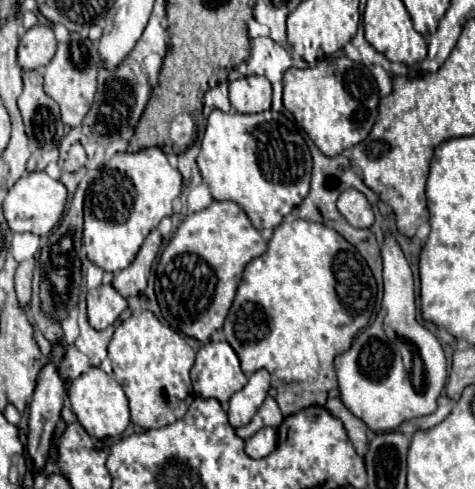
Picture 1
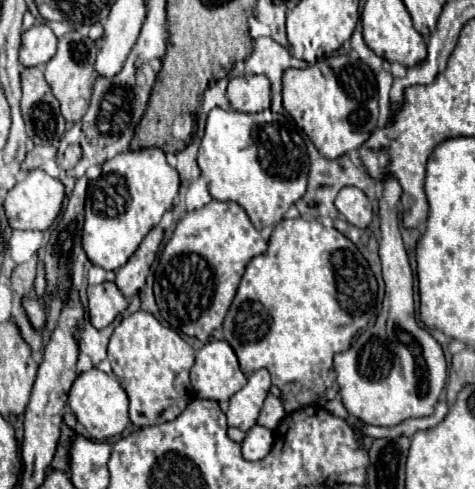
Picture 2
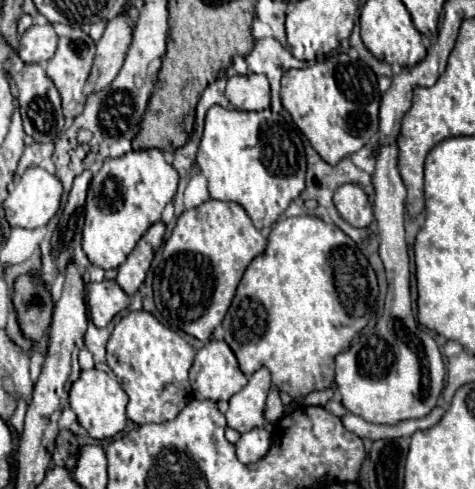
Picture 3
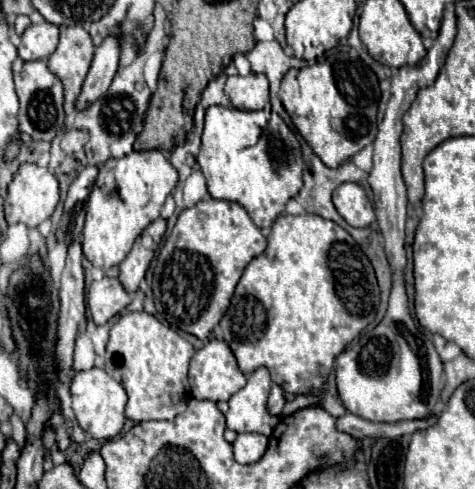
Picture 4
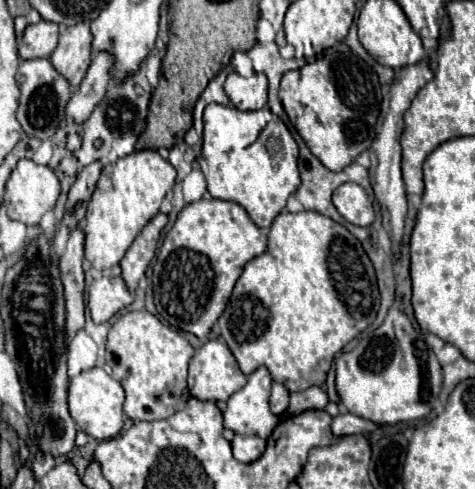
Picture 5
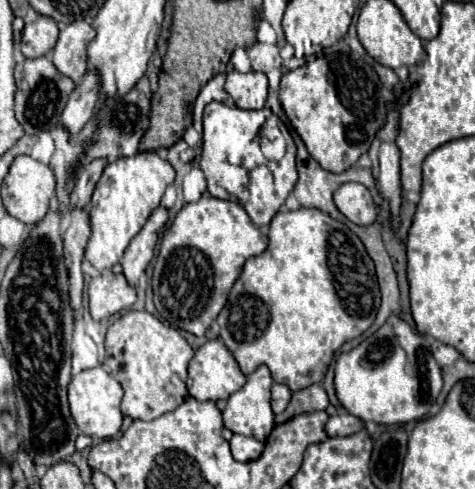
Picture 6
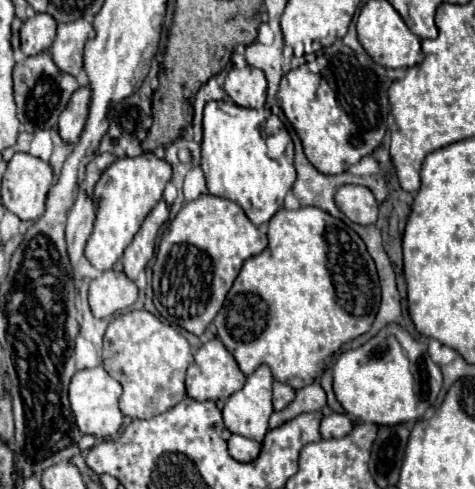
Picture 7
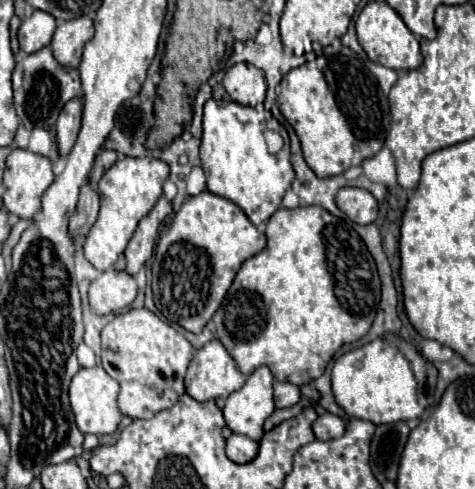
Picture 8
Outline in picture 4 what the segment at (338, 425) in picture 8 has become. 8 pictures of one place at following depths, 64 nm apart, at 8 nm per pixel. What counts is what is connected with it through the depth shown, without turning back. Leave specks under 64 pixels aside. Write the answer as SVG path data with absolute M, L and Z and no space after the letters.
M346 412L344 416L336 418L336 428L340 432L346 432L350 434L352 438L398 438L398 436L404 436L404 434L412 434L416 430L422 430L422 428L428 428L430 424L434 424L434 416L428 418L428 420L404 420L404 422L396 422L396 424L376 424L376 422L370 422L370 420L364 420L356 414L350 414Z

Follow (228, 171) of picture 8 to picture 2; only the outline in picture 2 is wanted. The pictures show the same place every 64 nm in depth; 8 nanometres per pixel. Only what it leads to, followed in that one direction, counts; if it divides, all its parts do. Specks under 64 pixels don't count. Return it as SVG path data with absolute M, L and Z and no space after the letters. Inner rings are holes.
M212 108L198 150L198 166L216 200L238 202L256 230L274 226L286 210L306 192L306 144L294 122L273 120L270 109L257 114ZM267 115L267 118L266 118Z

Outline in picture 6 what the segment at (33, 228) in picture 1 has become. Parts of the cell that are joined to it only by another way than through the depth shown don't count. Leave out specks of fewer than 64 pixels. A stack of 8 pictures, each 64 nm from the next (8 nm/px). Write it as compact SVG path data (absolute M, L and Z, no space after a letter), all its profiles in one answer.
M16 156L6 178L2 184L2 200L4 200L4 208L8 210L8 214L12 214L14 218L18 218L24 224L36 224L38 220L42 220L50 208L50 200L54 198L56 192L56 178L54 172L30 158L30 156Z

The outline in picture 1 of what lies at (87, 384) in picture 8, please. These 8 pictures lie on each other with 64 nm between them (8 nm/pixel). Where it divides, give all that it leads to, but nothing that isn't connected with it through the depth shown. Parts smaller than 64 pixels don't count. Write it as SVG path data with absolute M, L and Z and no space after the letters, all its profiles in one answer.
M90 368L88 372L80 374L68 388L68 398L72 404L72 412L76 414L78 422L84 426L84 430L98 440L104 438L114 438L120 436L128 424L130 424L130 410L128 410L128 400L124 396L124 390L112 376L108 376L100 368Z

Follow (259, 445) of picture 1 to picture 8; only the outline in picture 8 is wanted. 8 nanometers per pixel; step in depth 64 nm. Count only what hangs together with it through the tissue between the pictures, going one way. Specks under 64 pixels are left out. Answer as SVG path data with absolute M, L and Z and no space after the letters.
M232 434L226 442L226 456L236 462L236 464L246 464L250 462L254 456L258 454L258 442L248 438L248 436L240 436L240 434Z

